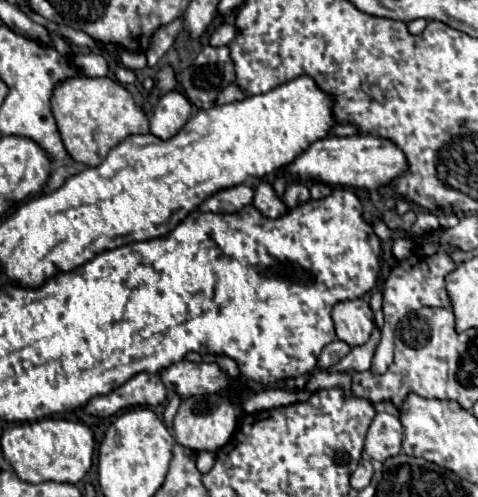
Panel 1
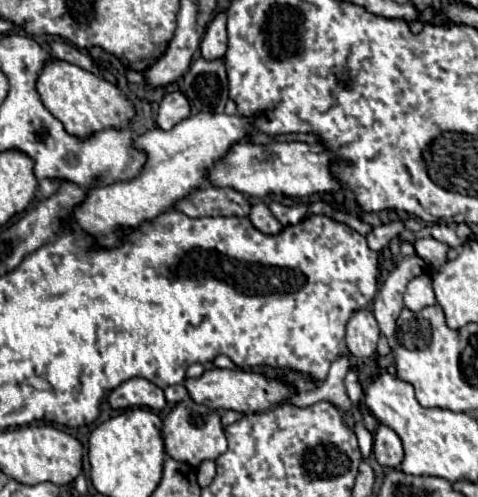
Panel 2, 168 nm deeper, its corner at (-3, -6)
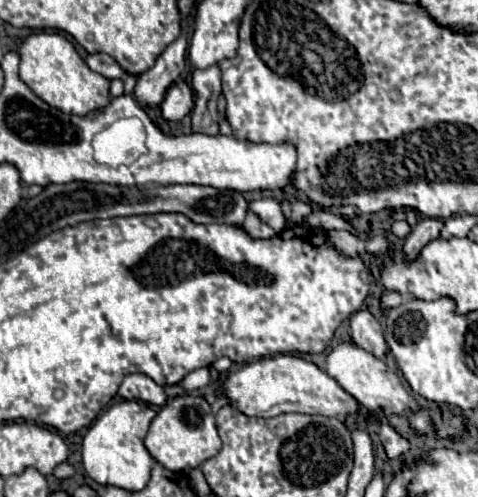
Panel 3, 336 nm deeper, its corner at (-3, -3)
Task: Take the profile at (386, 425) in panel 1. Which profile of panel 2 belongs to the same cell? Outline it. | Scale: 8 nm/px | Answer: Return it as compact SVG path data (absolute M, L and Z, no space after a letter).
M379 424L373 432L373 456L383 468L399 468L403 462L401 438L385 424Z

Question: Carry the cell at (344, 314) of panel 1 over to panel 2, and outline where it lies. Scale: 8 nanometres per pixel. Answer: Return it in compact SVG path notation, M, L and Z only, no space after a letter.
M357 310L347 322L345 344L357 358L369 358L375 354L379 340L379 324L371 310Z

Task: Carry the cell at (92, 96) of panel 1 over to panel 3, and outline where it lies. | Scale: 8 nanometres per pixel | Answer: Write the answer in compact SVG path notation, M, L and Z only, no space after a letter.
M31 33L23 37L17 47L17 53L21 57L21 81L51 107L57 107L63 113L85 115L109 103L109 79L91 71L67 37L59 33Z

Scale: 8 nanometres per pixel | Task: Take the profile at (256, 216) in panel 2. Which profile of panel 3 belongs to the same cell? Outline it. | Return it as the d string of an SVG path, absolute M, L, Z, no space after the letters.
M251 211L245 217L243 231L253 239L271 239L275 235L275 231L267 223L261 223L261 219L257 219L257 215L253 215Z

